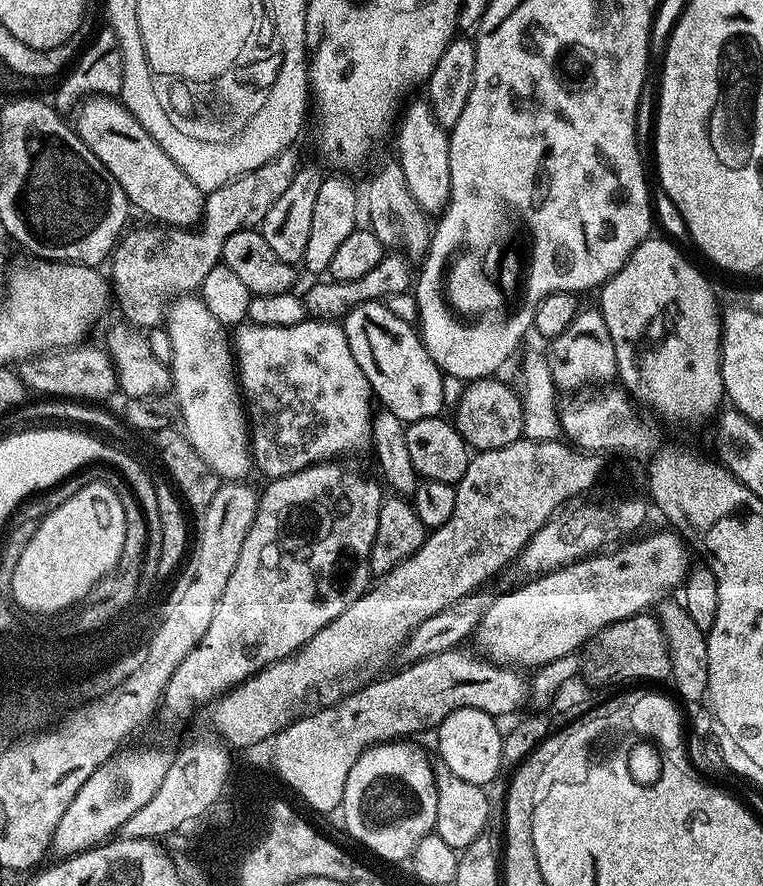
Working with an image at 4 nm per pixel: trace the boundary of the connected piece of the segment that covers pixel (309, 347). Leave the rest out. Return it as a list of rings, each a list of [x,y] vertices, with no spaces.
[[[311,318],[298,322],[298,326],[258,326],[245,322],[234,332],[234,359],[250,425],[252,459],[268,478],[289,476],[312,464],[332,462],[344,458],[347,452],[371,445],[372,387],[366,374],[362,374],[362,366],[354,362],[350,342],[339,323]]]

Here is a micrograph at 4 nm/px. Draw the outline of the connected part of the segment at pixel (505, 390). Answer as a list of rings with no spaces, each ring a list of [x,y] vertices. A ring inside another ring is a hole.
[[[500,378],[465,383],[461,400],[454,407],[454,423],[469,449],[477,453],[510,446],[524,435],[523,399]]]

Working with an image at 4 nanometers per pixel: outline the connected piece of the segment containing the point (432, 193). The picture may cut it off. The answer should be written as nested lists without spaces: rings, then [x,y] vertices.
[[[427,99],[416,100],[408,109],[401,111],[394,128],[396,136],[395,159],[400,161],[402,174],[406,174],[406,186],[414,194],[414,202],[429,214],[443,213],[450,198],[450,150],[449,133],[443,128],[432,113]]]

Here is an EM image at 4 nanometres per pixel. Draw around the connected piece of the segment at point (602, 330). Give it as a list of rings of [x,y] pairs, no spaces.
[[[592,306],[592,308],[581,307],[576,313],[576,317],[570,322],[570,326],[566,326],[566,330],[562,330],[562,334],[558,334],[548,345],[548,360],[549,368],[552,371],[553,382],[557,389],[564,390],[564,388],[570,390],[569,392],[575,390],[582,390],[586,384],[600,384],[603,385],[605,382],[603,380],[613,379],[616,376],[616,355],[614,354],[614,341],[610,339],[610,330],[606,330],[606,318],[602,318],[599,307]]]

